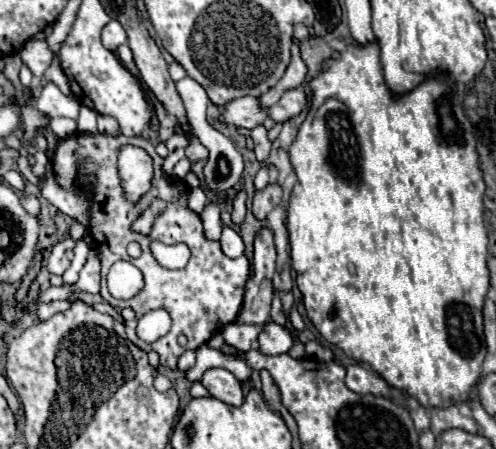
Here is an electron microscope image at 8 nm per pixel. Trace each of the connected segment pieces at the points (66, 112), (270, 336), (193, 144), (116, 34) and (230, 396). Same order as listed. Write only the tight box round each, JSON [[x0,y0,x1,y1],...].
[[36,82,80,120],[258,320,294,354],[186,134,208,162],[102,20,128,50],[202,368,244,406]]

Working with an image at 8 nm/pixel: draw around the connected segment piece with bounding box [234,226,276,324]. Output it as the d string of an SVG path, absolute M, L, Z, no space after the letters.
M262 228L254 238L252 274L246 284L242 308L236 316L236 324L264 324L270 318L272 304L272 276L276 270L276 248L270 228Z

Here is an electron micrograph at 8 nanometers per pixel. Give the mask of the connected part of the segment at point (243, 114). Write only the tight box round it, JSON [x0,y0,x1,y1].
[222,96,268,128]

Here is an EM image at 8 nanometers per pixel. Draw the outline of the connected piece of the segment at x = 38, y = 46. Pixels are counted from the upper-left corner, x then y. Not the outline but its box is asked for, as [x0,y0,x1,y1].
[20,40,58,78]

